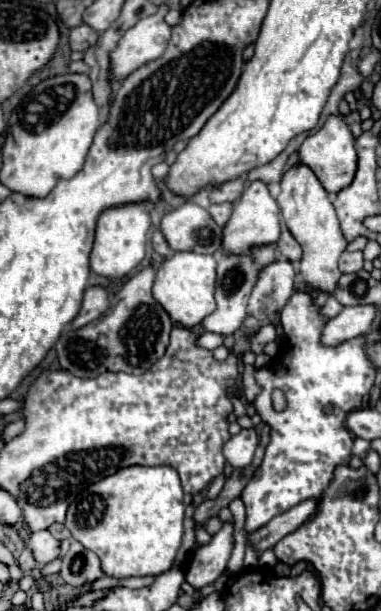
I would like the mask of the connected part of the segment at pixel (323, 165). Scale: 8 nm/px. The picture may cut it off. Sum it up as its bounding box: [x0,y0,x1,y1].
[299,116,357,194]

